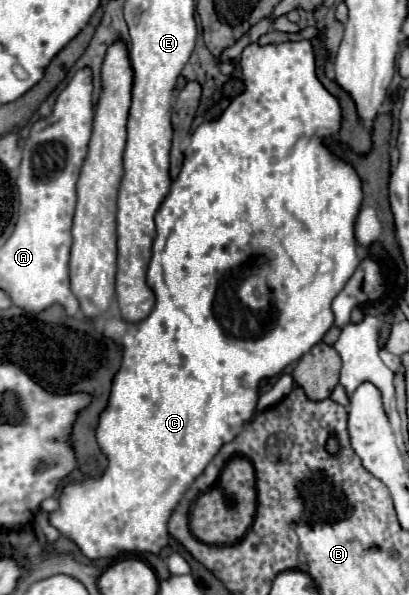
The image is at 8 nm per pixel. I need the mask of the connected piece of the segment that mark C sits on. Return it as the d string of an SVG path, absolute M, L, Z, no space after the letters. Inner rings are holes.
M288 41L278 45L248 45L240 55L240 69L244 77L244 91L230 101L230 105L222 111L222 115L214 121L204 121L190 137L190 145L184 151L184 165L178 179L172 183L168 197L160 205L154 221L156 221L156 239L152 261L148 267L146 283L156 295L156 307L152 313L140 323L120 323L116 317L106 319L104 335L122 347L122 363L118 373L112 377L112 389L106 409L100 413L96 425L96 441L106 457L108 465L104 473L94 479L84 475L82 481L70 481L62 487L60 507L48 513L48 523L56 527L64 537L74 541L78 549L90 559L110 559L122 553L154 553L158 555L162 547L168 545L168 519L184 497L190 483L204 471L204 467L212 461L218 449L232 441L238 431L250 421L258 401L258 381L280 375L290 363L298 361L304 353L308 353L326 331L334 325L334 313L330 309L332 299L342 291L350 275L356 271L358 243L354 237L354 223L362 203L362 181L354 167L342 159L338 159L326 145L326 137L334 137L340 133L342 125L342 109L338 99L326 91L326 87L316 77L316 57L312 41Z

